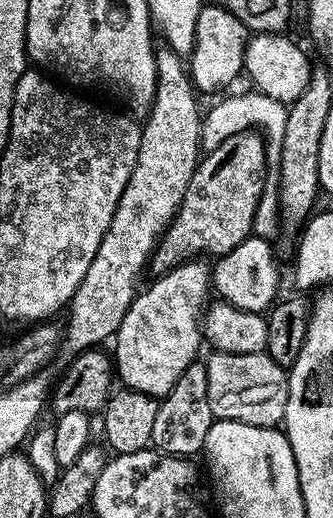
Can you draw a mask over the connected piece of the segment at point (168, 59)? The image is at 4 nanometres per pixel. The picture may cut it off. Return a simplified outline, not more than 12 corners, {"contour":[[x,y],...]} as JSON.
{"contour":[[186,60],[157,92],[115,217],[67,304],[59,351],[116,336],[199,162]]}

